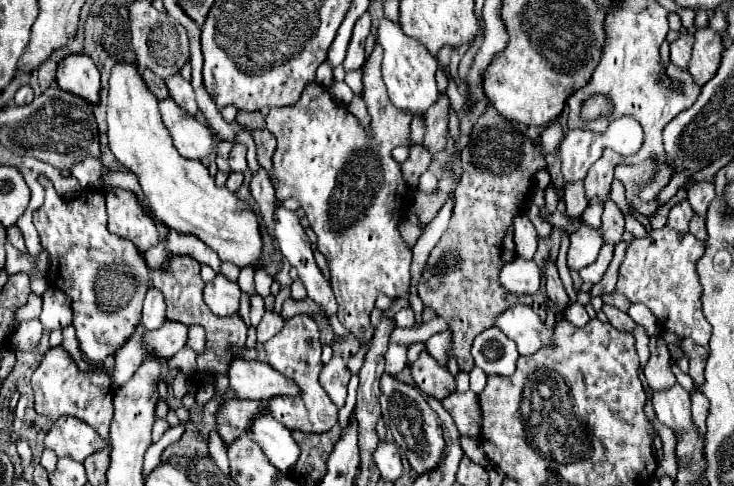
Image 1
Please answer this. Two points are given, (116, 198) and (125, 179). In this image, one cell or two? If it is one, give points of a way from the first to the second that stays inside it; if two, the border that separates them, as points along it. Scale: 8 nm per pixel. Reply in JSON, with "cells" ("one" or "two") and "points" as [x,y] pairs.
{"cells":"two","points":[[112,188],[122,188],[127,189],[128,191],[133,191],[138,196],[138,199],[143,204],[145,204]]}

